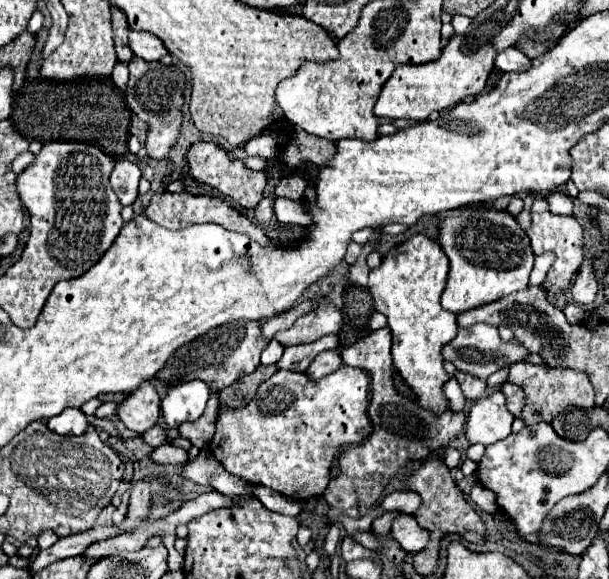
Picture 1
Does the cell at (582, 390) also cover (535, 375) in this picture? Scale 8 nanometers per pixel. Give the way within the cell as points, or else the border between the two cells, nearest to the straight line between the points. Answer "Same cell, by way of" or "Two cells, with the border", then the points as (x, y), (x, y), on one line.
Same cell, by way of (558, 385)

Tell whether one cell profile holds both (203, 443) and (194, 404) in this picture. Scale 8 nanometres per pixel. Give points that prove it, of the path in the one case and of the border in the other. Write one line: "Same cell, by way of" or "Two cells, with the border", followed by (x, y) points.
Two cells, with the border (179, 429), (185, 422), (194, 422), (203, 415), (207, 402), (210, 398), (210, 390)

